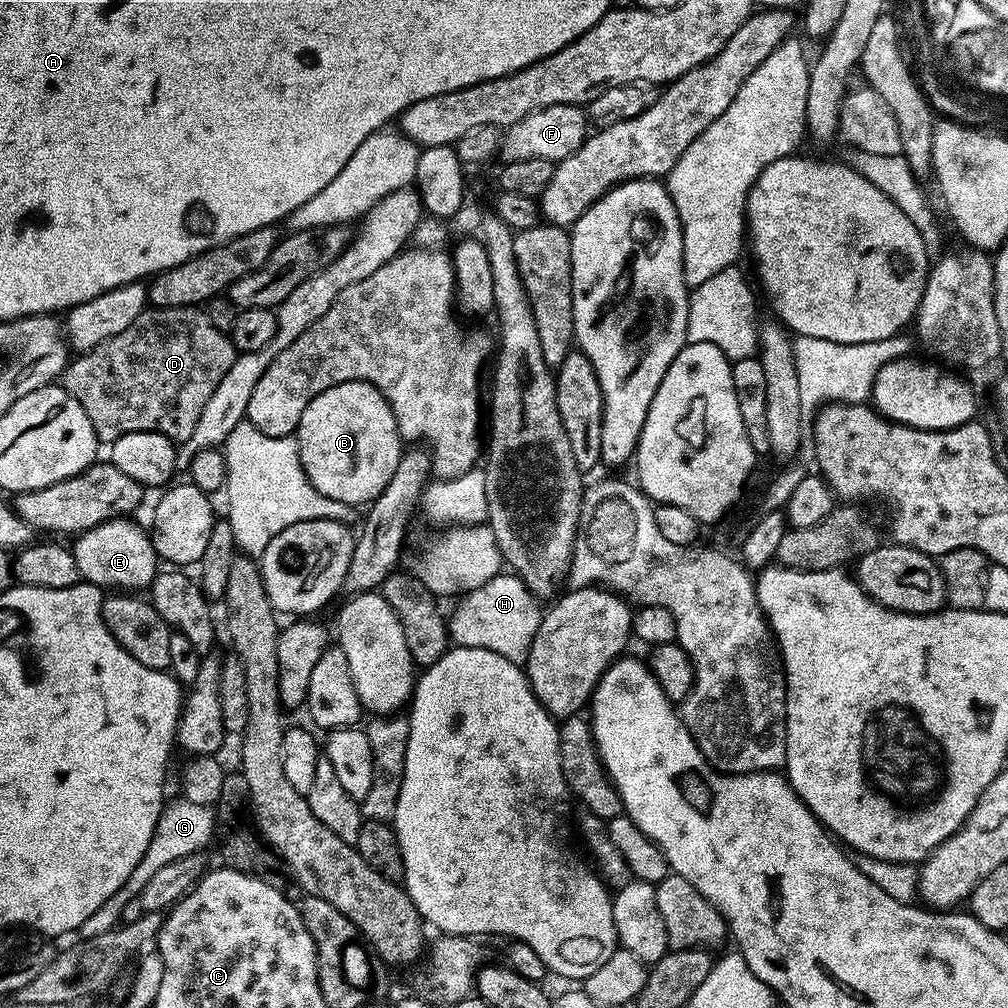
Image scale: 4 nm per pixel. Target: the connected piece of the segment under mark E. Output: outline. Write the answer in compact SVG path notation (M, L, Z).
M132 518L107 520L90 530L79 533L70 547L74 562L78 562L81 581L103 590L147 589L158 571L158 553L152 545L152 537L135 524Z

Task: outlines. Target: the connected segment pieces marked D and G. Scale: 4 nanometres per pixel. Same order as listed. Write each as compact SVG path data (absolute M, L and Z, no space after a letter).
M149 306L142 314L138 314L138 318L134 318L134 322L130 322L130 326L126 326L126 330L122 330L122 334L114 334L114 338L94 346L88 352L79 353L64 369L62 386L75 398L78 406L82 406L82 410L86 410L86 418L90 418L90 426L94 426L94 434L101 445L110 446L115 440L122 438L122 434L134 434L135 432L157 432L174 442L186 441L190 438L190 434L194 434L194 426L198 423L202 410L206 410L206 402L210 402L210 394L214 394L218 382L222 382L226 370L230 370L230 366L236 361L238 355L229 333L225 329L223 332L204 311L205 309L200 306L195 308L154 308Z
M178 798L177 800L174 803L171 801L165 805L165 810L160 815L158 826L155 828L154 838L151 839L146 854L143 855L142 861L138 862L134 868L130 878L102 906L94 910L90 918L78 929L81 939L98 937L101 934L112 931L120 924L123 907L126 906L126 903L139 897L150 877L155 875L155 871L162 870L164 866L169 865L170 862L177 861L178 858L203 851L204 847L213 843L218 823L217 817L214 818L213 812L215 811L210 806L199 806L198 803L190 802L183 798Z

